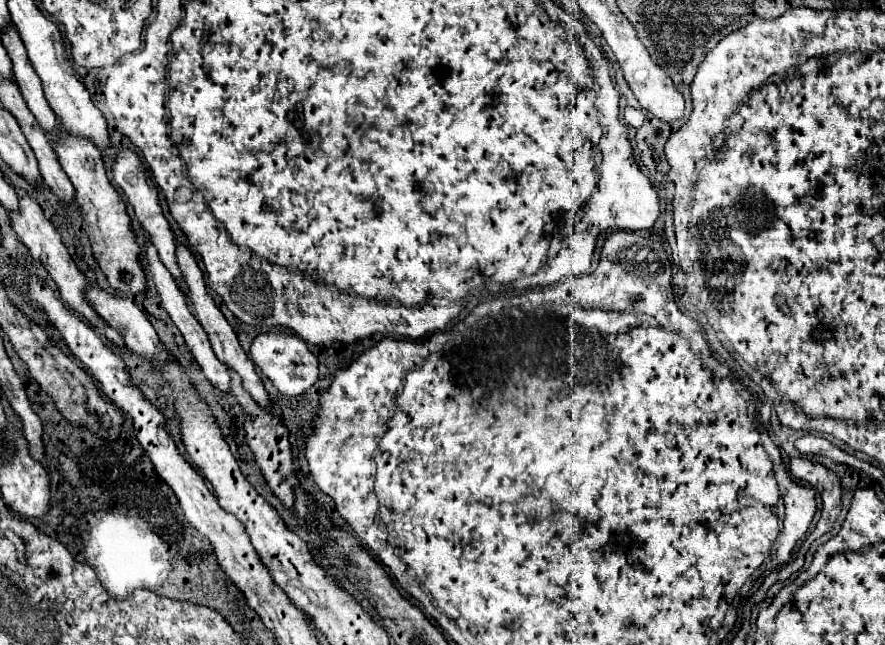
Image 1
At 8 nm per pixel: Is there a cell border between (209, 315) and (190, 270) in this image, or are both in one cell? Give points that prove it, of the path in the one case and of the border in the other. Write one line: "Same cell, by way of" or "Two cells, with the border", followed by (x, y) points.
Same cell, by way of (196, 293)

